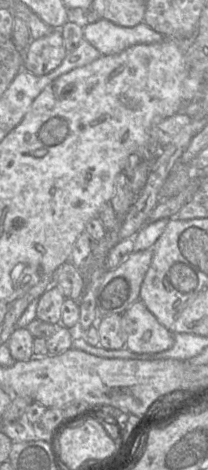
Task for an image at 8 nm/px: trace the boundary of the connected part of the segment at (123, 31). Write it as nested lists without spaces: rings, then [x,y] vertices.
[[[100,19],[83,28],[84,40],[95,47],[101,55],[119,54],[125,49],[138,44],[152,44],[165,37],[153,30],[146,23],[126,28]]]

